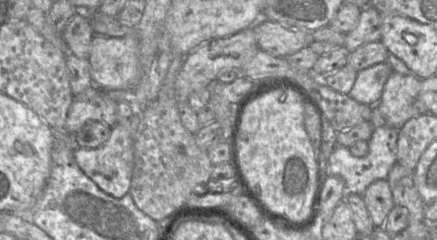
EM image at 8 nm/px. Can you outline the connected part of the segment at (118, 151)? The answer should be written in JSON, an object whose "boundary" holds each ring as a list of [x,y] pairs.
{"boundary":[[[114,125],[109,139],[101,147],[94,149],[77,147],[74,158],[85,175],[106,194],[122,198],[129,192],[134,168],[133,134],[130,129]]]}

